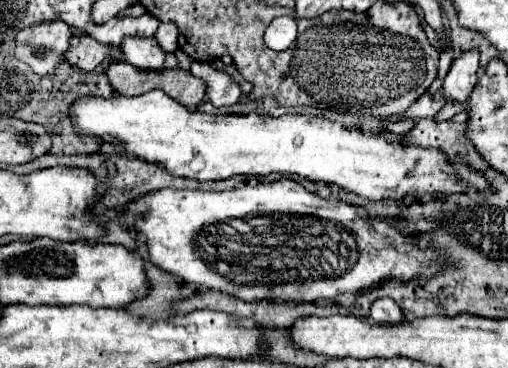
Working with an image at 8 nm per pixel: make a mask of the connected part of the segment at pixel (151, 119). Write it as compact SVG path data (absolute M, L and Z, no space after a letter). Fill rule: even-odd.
M160 90L146 92L142 96L82 96L72 102L70 106L70 120L78 134L96 138L100 142L120 146L126 154L140 158L150 164L158 164L172 176L194 178L200 182L206 180L224 180L236 174L250 174L250 176L268 176L272 172L278 174L296 174L300 178L308 178L312 182L328 182L336 184L348 192L354 192L366 200L382 200L382 198L432 198L436 194L456 194L466 192L476 198L484 190L488 192L486 180L464 164L448 164L440 150L424 150L402 140L386 140L386 136L374 136L362 130L348 130L338 122L330 122L316 116L300 116L300 114L286 114L286 116L238 116L238 114L204 114L196 110L188 110L178 104L174 98Z

